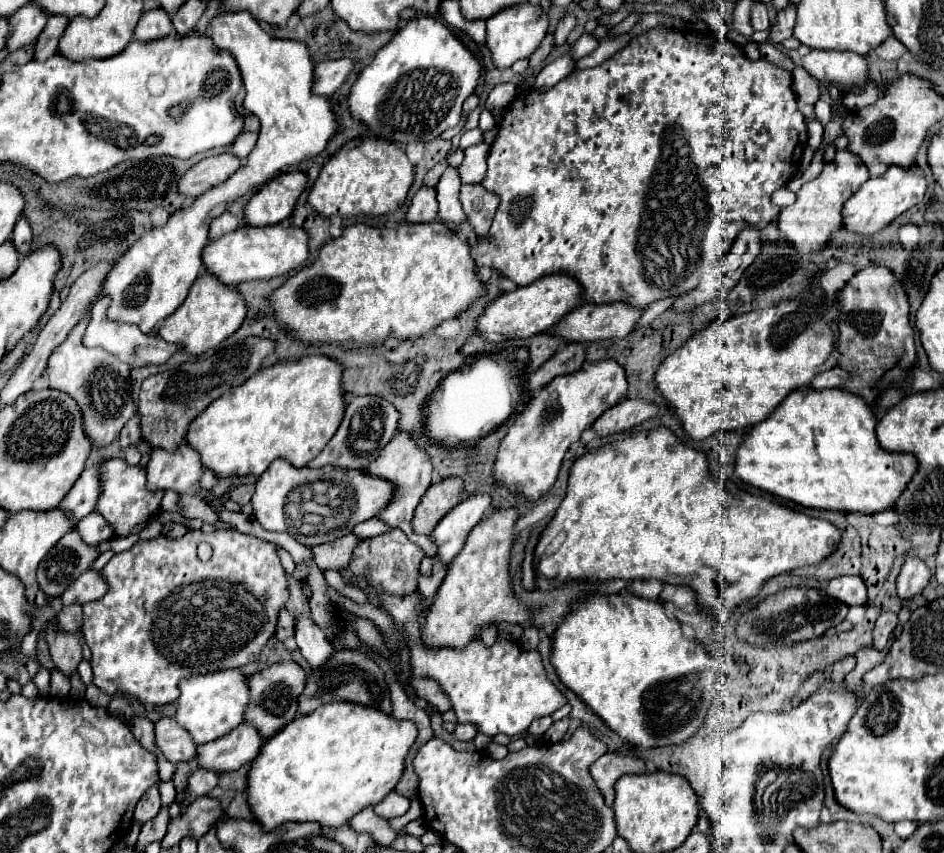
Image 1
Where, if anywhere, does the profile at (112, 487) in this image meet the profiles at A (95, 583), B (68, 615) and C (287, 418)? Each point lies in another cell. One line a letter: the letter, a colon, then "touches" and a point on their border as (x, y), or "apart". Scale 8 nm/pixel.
A: apart
B: apart
C: apart

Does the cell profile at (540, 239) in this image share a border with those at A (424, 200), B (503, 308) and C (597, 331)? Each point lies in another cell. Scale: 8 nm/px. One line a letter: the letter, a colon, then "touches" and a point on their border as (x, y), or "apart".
A: apart
B: touches (556, 273)
C: touches (613, 302)

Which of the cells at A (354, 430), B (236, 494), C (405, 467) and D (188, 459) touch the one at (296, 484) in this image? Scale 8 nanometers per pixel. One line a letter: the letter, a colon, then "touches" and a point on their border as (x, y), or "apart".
A: touches (335, 467)
B: touches (253, 492)
C: touches (384, 480)
D: apart

